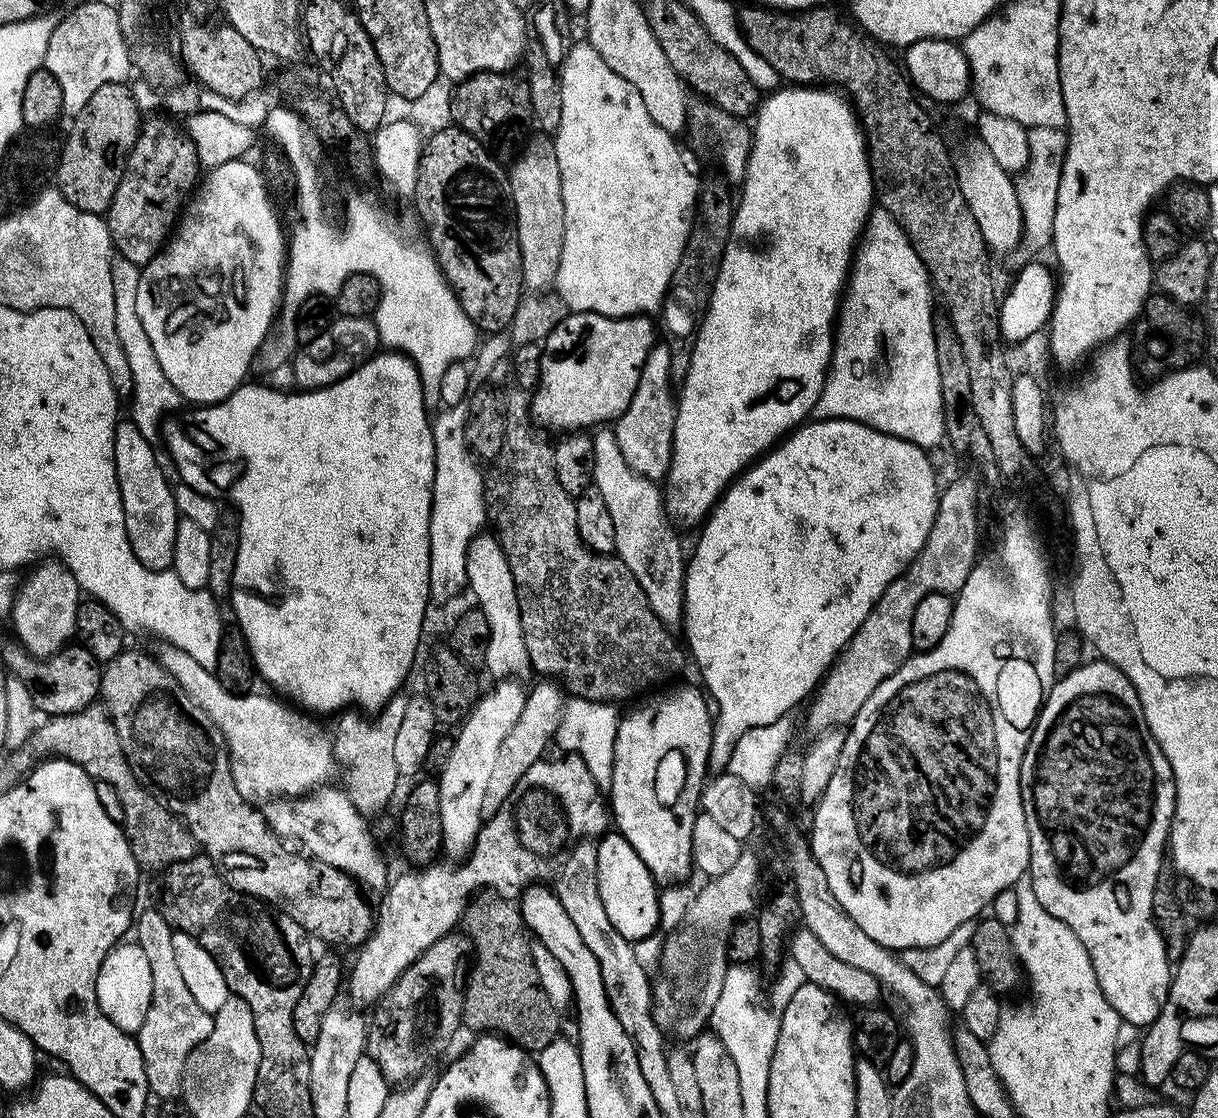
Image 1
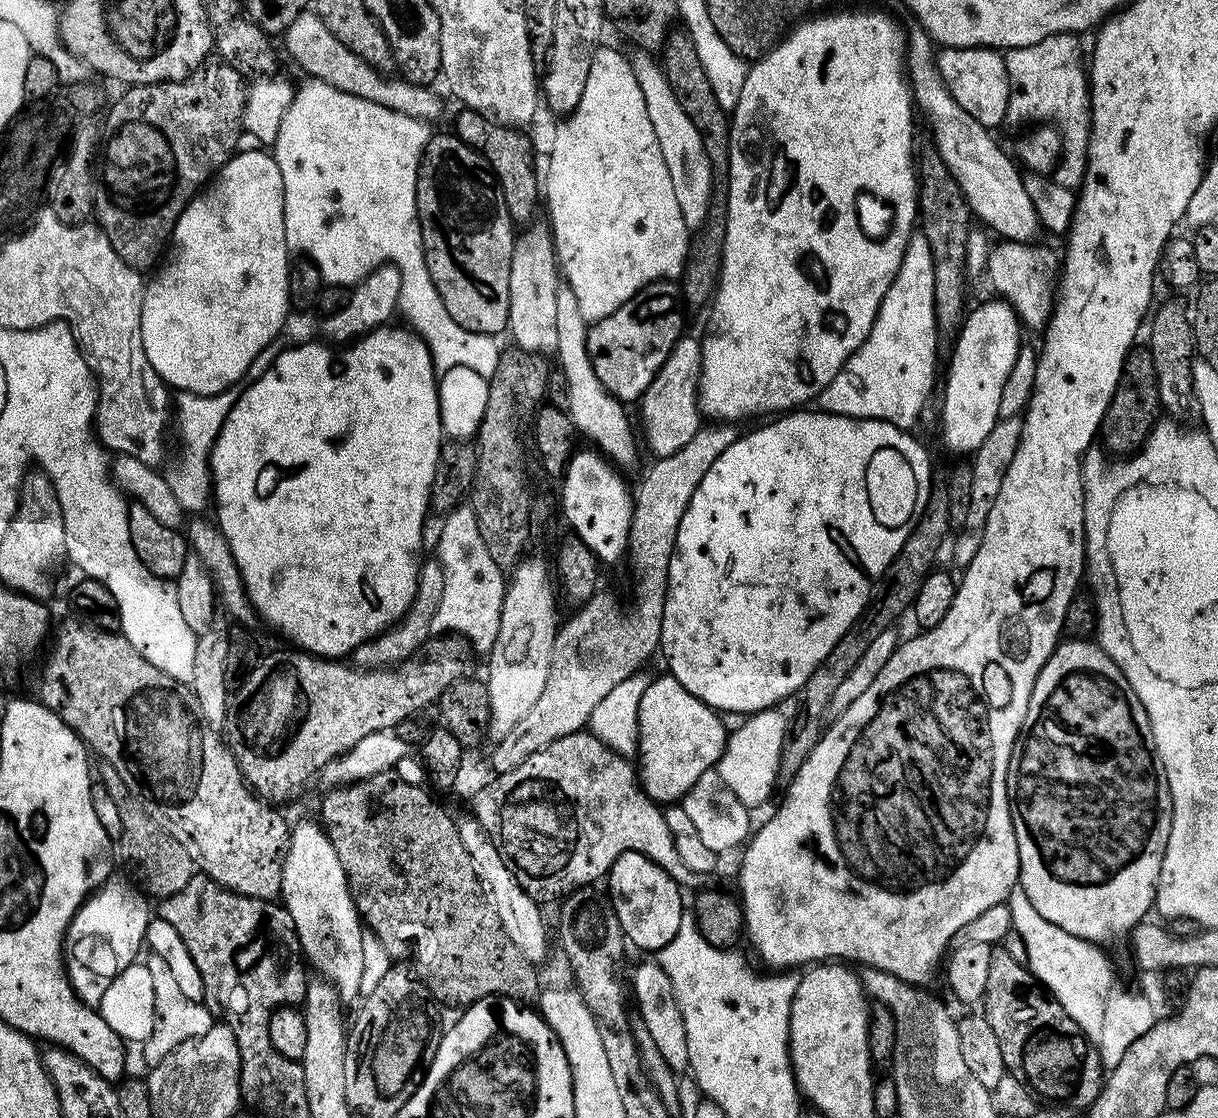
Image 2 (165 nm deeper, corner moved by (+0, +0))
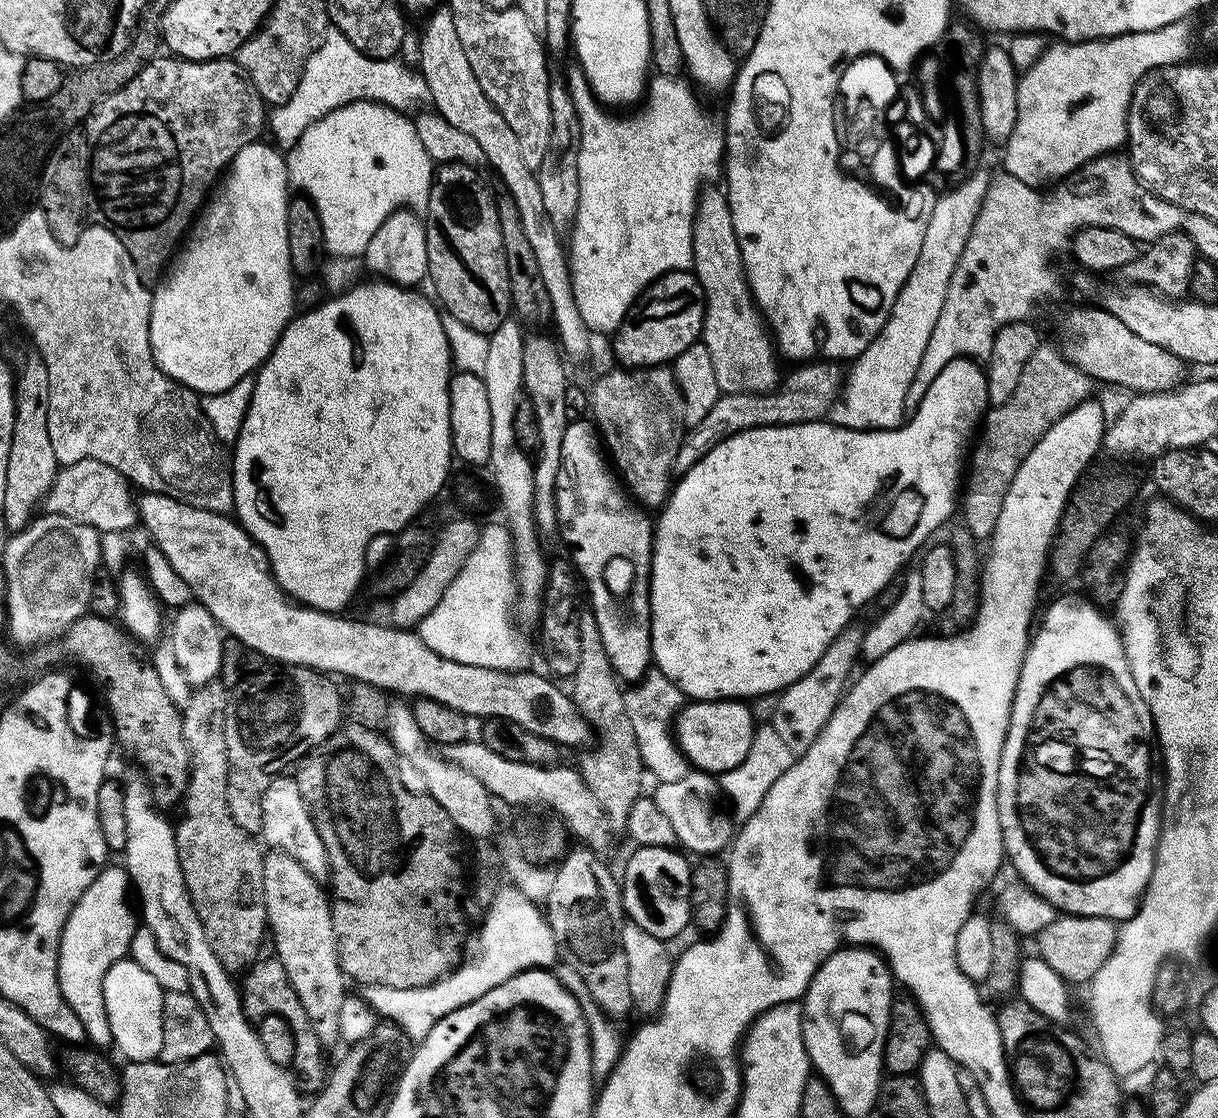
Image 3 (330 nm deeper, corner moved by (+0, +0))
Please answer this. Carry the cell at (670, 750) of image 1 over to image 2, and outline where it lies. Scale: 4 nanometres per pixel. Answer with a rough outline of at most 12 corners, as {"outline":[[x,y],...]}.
{"outline":[[678,678],[638,702],[638,775],[661,806],[717,767],[729,733]]}

